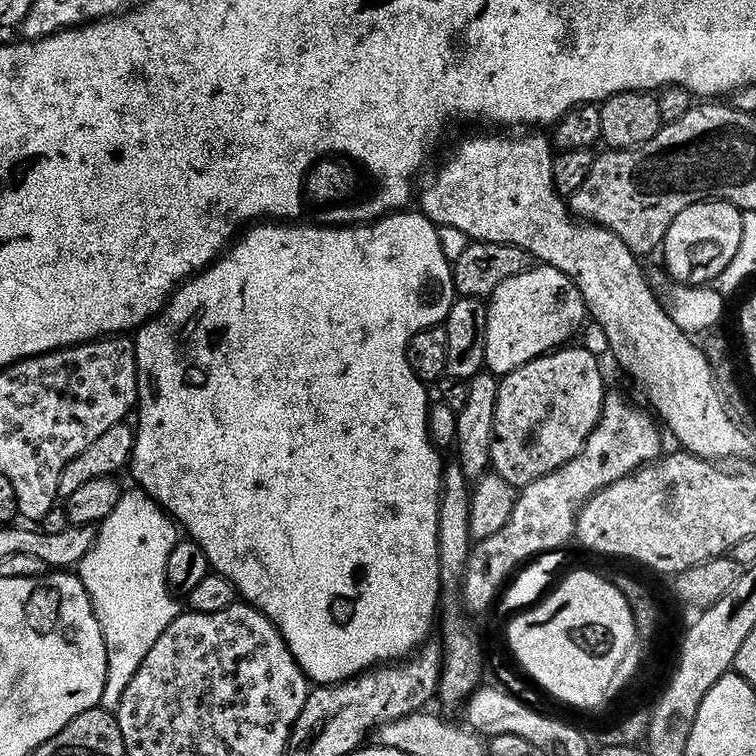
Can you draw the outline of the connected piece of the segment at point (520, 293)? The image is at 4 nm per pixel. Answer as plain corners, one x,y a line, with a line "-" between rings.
533,266
520,276
495,285
496,297
492,300
490,320
492,316
492,336
495,343
502,349
505,361
509,365
519,366
527,364
529,360
545,355
561,346
567,345
568,340
584,324
584,296
575,288
573,277
560,272
557,268
547,266

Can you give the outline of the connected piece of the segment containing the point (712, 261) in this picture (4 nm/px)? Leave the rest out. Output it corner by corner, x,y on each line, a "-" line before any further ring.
712,198
701,199
704,200
701,204
693,202
676,215
671,225
676,240
666,241
662,254
665,261
686,258
686,263
696,264
696,280
706,284
715,281
730,266
734,254
738,254
742,246
744,229
744,212
741,209
723,198
708,199

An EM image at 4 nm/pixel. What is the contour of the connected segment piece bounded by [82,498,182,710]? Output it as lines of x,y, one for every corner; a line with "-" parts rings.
121,498
112,515
99,525
98,539
82,561
82,579
92,599
92,609
96,621
100,624
104,645
108,651
108,677
102,701
103,707
108,710
119,709
125,690
144,665
150,650
154,650
162,634
166,634
169,626
182,614
182,608
176,605
177,597
170,594
168,586
168,555
174,547
173,521
159,507
154,506
151,499
139,499

